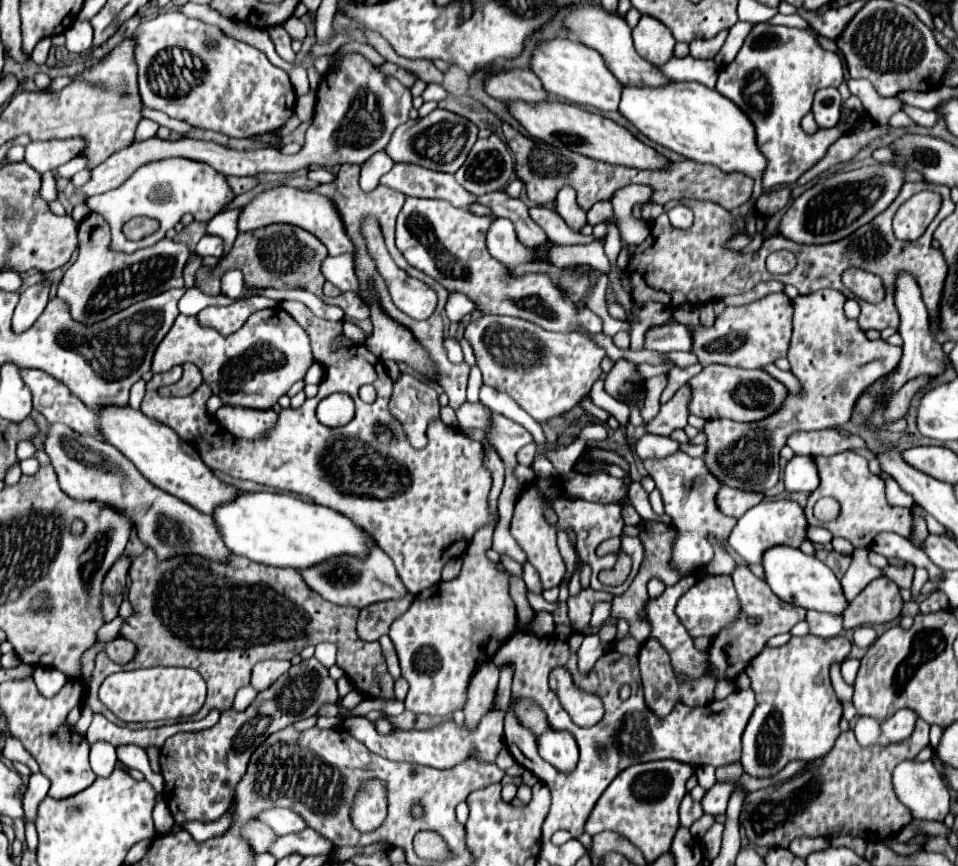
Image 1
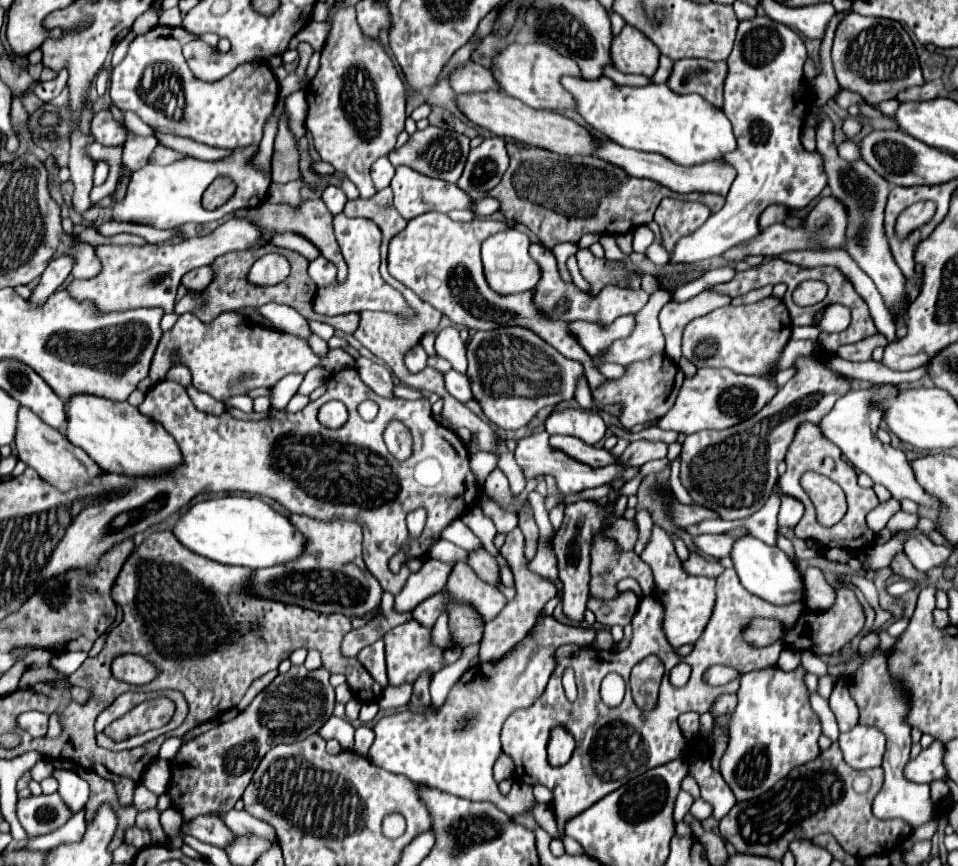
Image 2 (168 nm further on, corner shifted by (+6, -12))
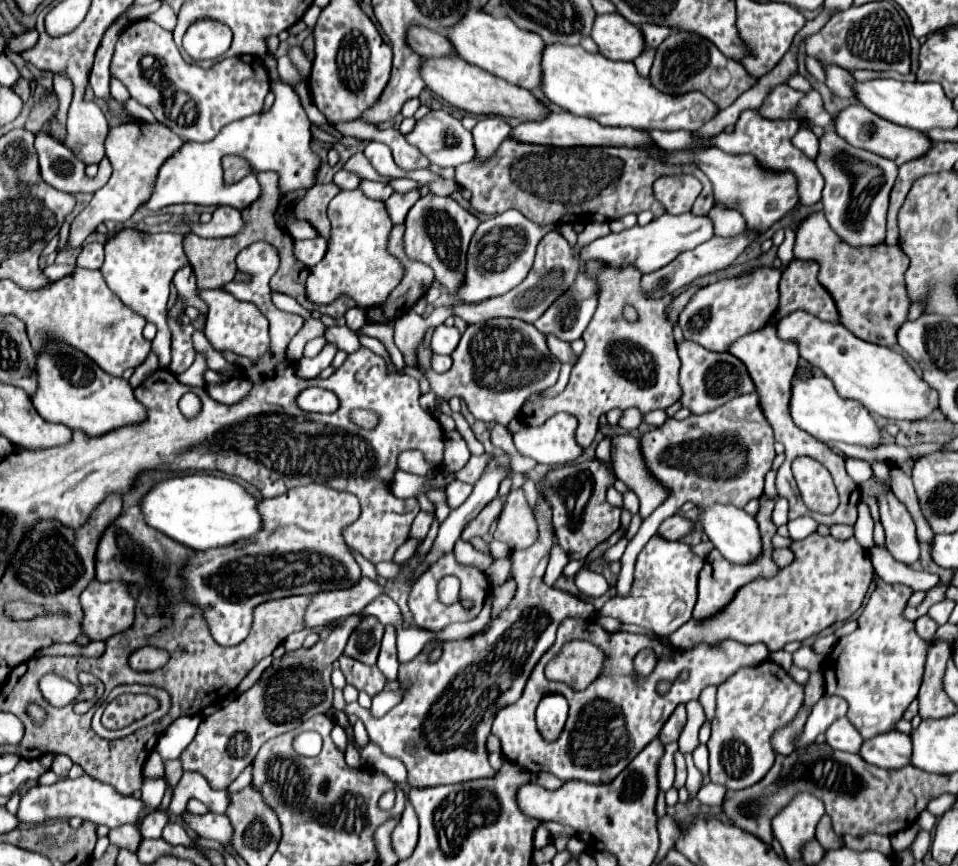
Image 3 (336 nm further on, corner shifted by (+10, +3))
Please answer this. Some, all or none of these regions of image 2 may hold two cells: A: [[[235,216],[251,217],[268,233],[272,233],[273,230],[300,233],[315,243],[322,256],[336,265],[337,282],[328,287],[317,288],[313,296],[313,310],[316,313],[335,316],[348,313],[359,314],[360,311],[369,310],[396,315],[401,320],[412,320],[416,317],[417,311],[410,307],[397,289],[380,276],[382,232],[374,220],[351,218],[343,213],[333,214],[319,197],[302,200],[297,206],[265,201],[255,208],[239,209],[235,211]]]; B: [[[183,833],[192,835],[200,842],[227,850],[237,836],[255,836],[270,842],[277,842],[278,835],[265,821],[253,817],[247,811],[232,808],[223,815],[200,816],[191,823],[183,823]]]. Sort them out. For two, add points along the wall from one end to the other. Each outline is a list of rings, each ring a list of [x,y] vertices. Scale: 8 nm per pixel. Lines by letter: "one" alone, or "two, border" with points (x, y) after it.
A: two, border (335, 214), (332, 221), (333, 232), (347, 269), (345, 280), (337, 282)
B: two, border (219, 815), (219, 818), (237, 835)

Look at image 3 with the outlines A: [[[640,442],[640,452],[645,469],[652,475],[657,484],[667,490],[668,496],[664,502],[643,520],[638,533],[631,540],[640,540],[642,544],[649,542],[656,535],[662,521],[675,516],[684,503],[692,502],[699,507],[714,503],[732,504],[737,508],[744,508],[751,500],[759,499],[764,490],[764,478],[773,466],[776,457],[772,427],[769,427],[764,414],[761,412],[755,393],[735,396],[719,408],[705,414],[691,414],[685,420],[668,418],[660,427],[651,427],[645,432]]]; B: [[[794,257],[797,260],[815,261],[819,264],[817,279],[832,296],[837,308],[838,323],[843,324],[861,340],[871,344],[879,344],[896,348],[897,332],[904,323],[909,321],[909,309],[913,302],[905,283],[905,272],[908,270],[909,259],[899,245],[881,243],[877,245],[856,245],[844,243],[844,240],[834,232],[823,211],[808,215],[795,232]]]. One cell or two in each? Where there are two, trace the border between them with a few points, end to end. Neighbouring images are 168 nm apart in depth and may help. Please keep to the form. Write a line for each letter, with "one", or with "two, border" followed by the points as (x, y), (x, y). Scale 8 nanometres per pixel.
A: one
B: one

